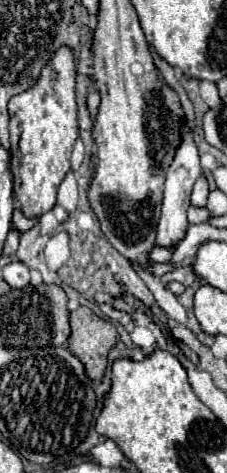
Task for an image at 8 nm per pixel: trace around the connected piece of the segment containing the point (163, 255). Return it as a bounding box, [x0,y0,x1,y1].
[147,246,173,264]

